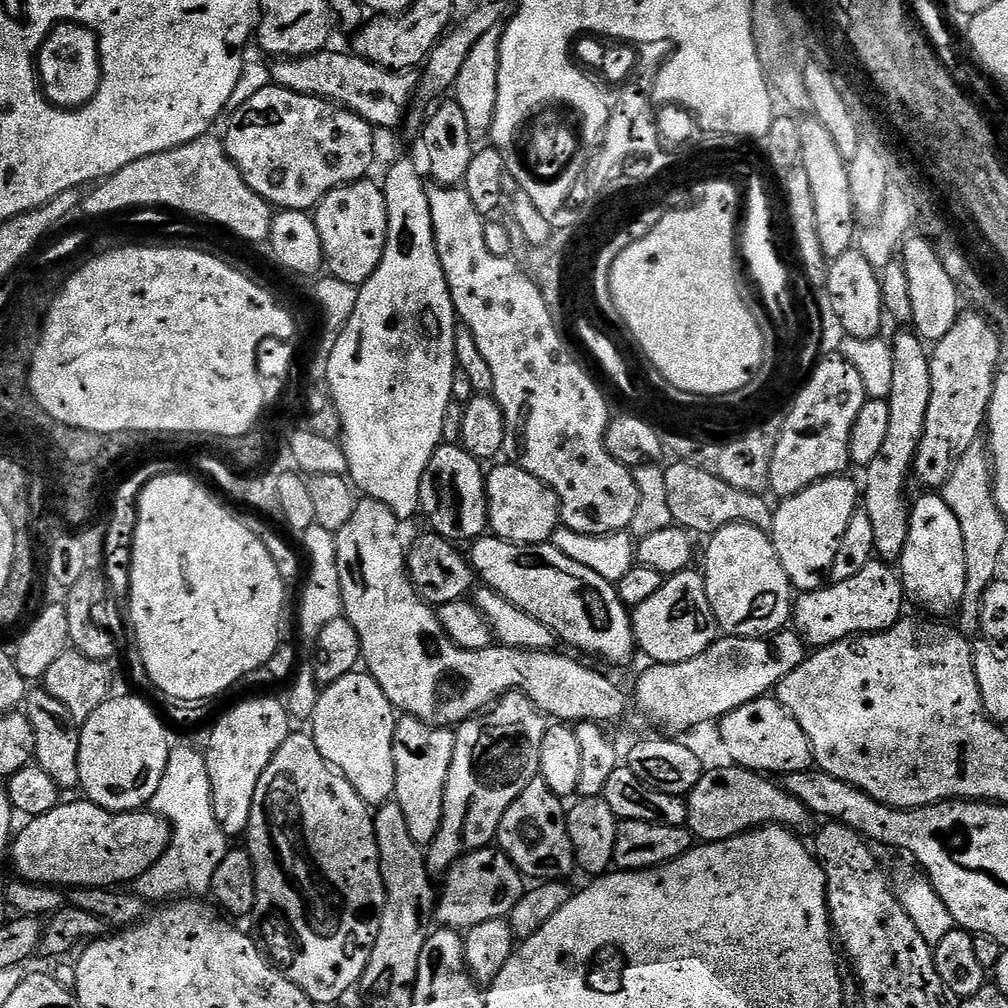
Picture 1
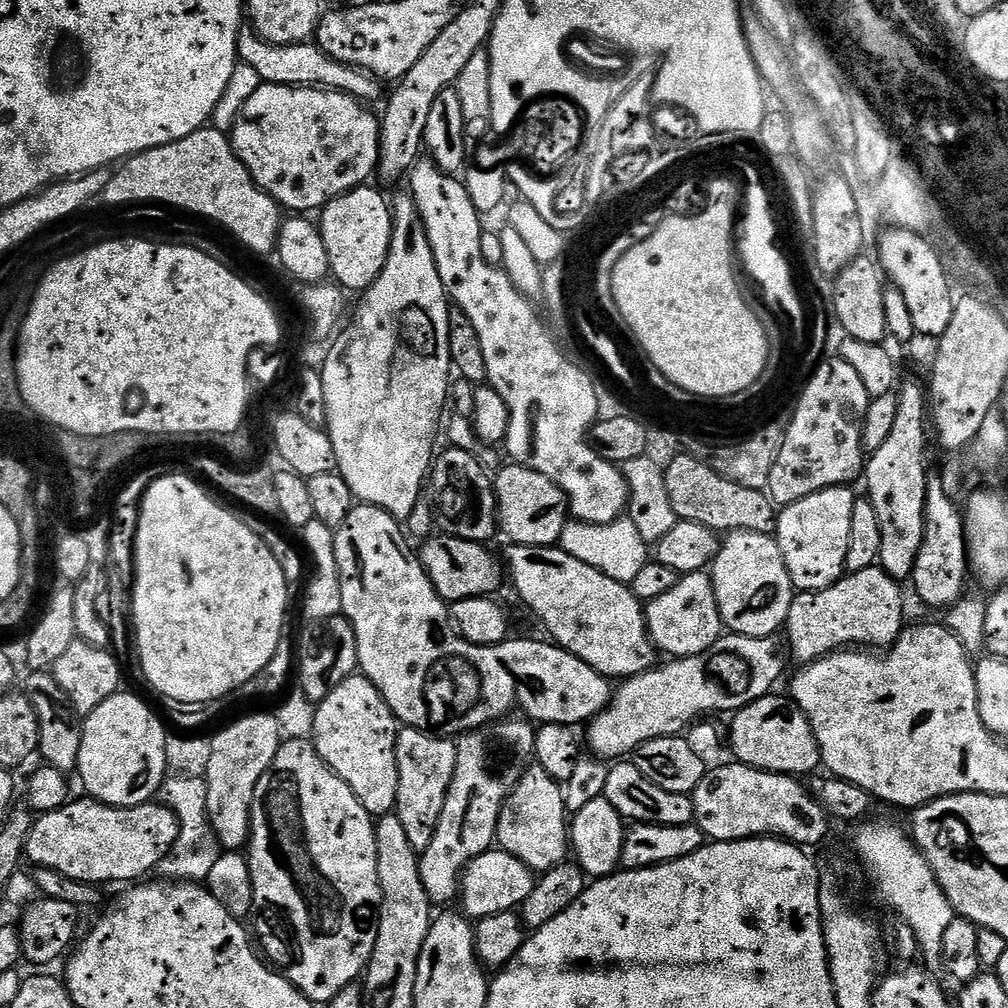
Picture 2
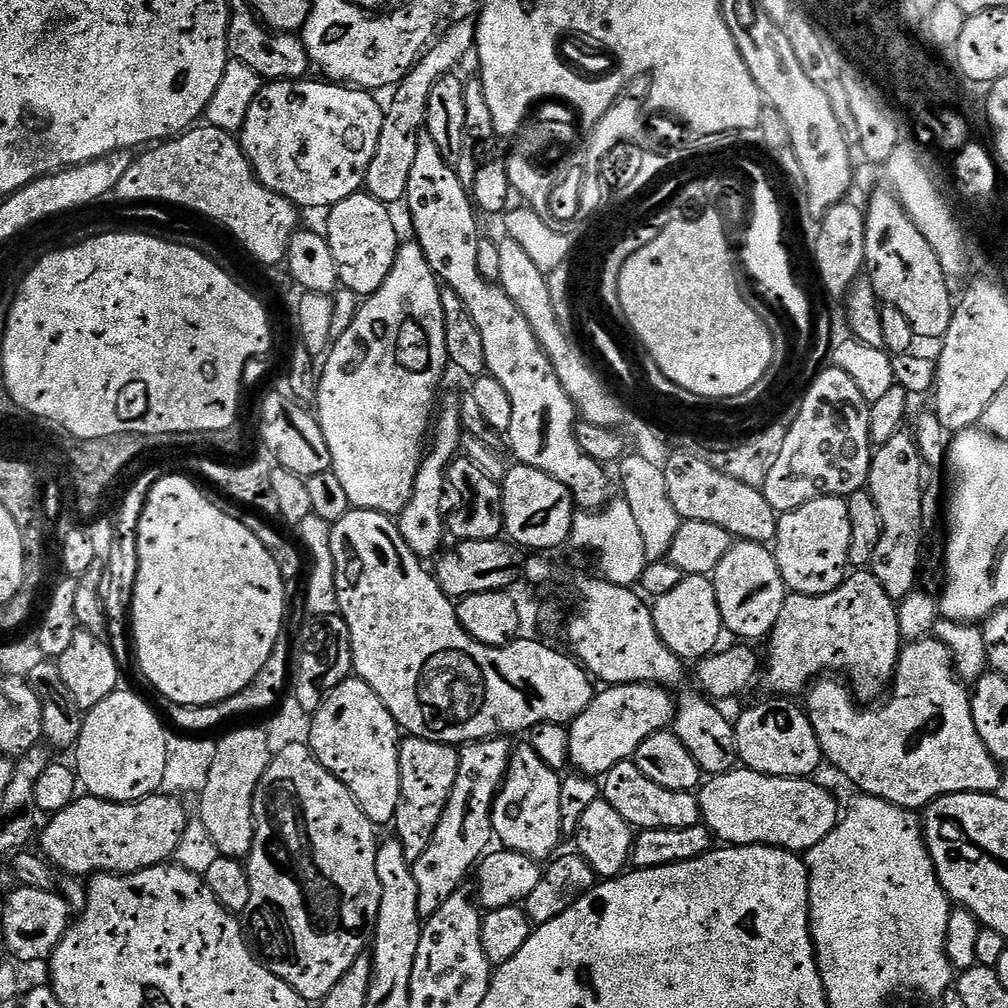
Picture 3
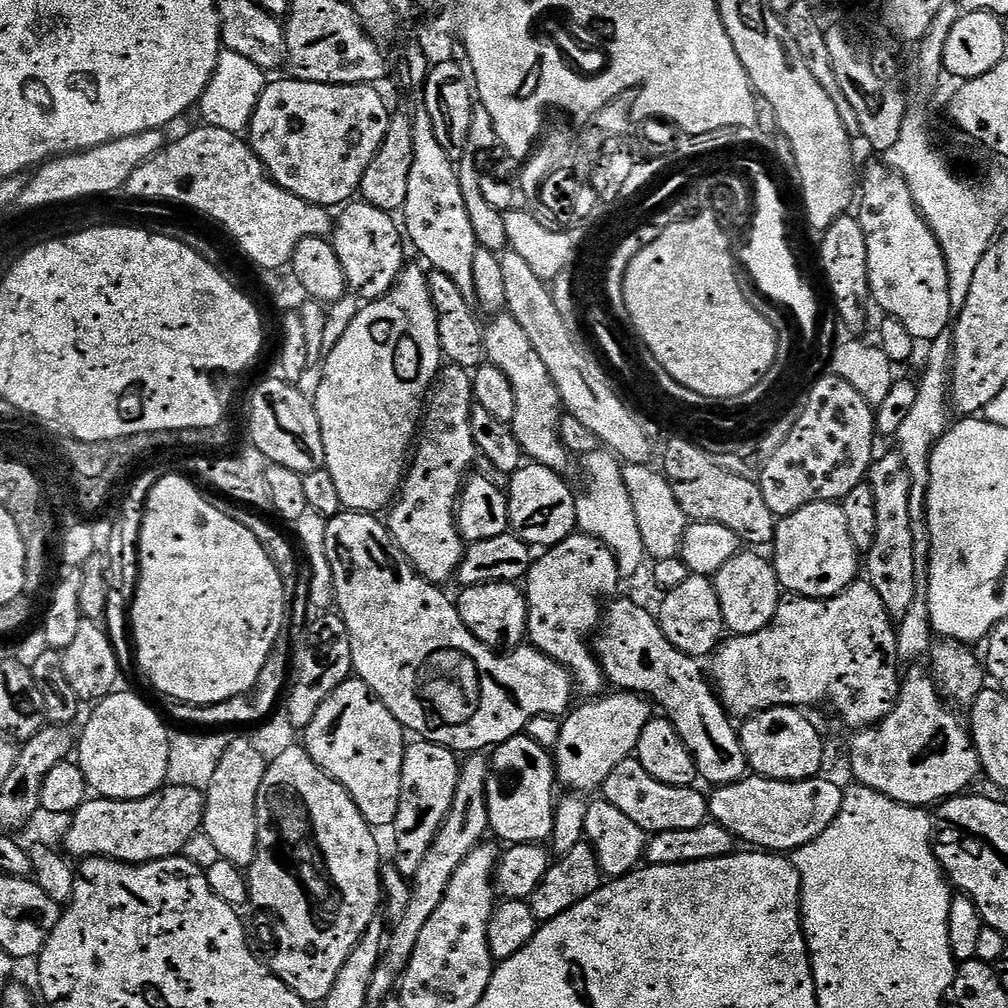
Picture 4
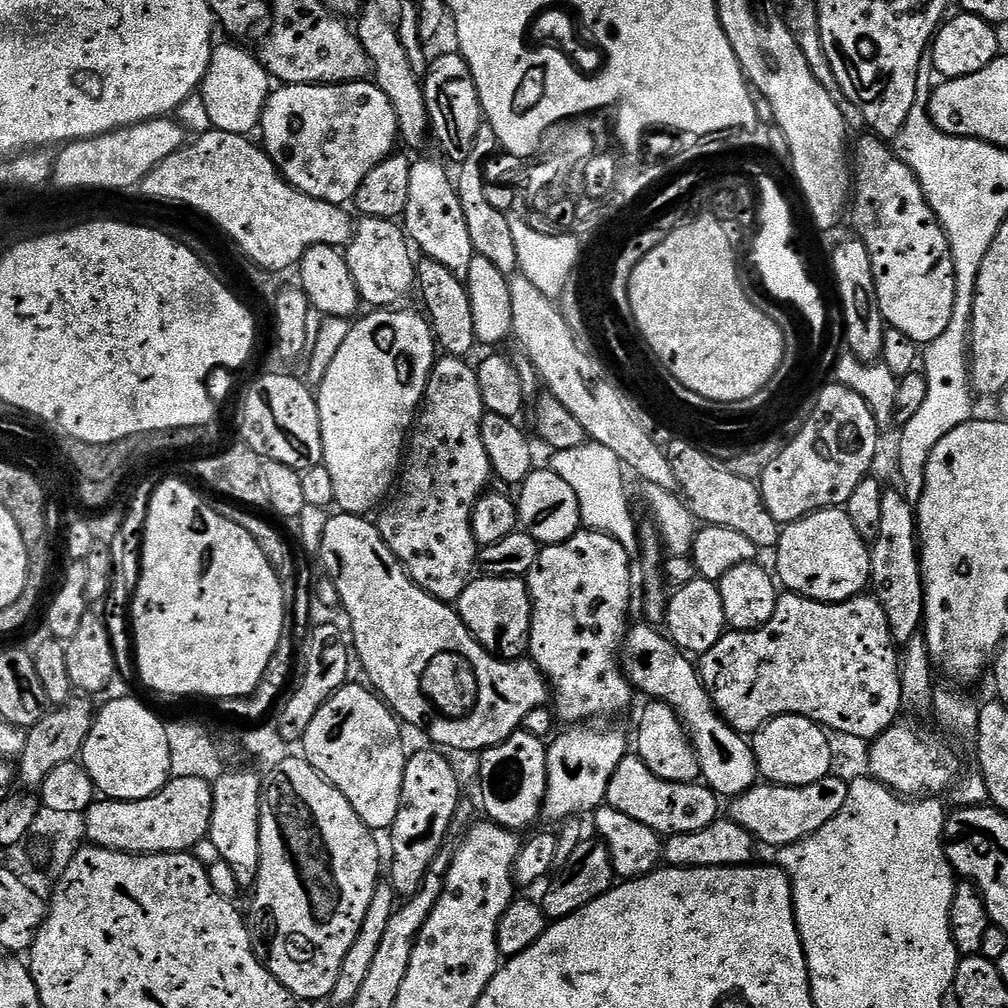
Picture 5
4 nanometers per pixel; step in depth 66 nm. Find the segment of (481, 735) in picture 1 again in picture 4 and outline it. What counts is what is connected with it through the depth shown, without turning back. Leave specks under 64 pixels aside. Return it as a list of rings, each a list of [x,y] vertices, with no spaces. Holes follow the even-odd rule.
[[[480,754],[469,755],[461,763],[458,790],[454,790],[454,802],[450,806],[450,814],[438,830],[434,842],[430,842],[430,850],[426,850],[426,858],[422,858],[418,870],[410,878],[412,889],[406,914],[402,914],[402,918],[391,925],[384,954],[370,982],[369,1005],[383,1005],[384,1001],[397,991],[398,981],[403,972],[408,969],[408,963],[414,954],[414,946],[418,946],[418,937],[422,935],[426,921],[434,915],[434,910],[438,910],[442,898],[446,898],[446,890],[450,887],[450,880],[457,873],[458,866],[462,866],[462,862],[466,862],[466,854],[470,854],[470,850],[477,848],[489,835],[488,799],[486,798],[489,771],[489,761]]]

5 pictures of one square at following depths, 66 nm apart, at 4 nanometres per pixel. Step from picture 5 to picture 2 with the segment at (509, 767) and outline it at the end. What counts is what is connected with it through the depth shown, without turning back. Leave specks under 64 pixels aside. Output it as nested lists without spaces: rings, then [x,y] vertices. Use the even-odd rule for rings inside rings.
[[[530,766],[500,811],[496,827],[496,844],[518,858],[533,873],[549,872],[570,856],[570,815],[564,808],[564,788],[539,766]]]

